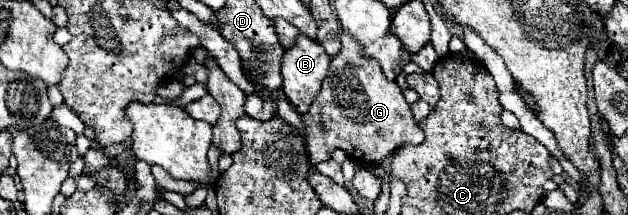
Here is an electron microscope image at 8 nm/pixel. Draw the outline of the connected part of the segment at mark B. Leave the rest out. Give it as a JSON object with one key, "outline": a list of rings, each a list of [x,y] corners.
{"outline":[[[299,34],[295,44],[285,50],[281,64],[281,74],[285,78],[285,96],[301,114],[309,110],[309,104],[321,90],[327,68],[327,52],[317,40],[311,40],[305,34]]]}

